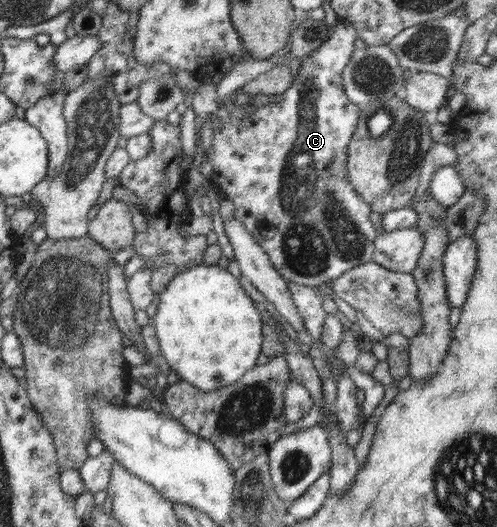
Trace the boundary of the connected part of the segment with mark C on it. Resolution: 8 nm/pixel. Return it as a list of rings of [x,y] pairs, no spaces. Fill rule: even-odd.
[[[339,20],[339,21],[338,21],[338,23],[337,23],[337,24],[336,24],[336,26],[334,26],[334,27],[333,27],[333,29],[331,29],[331,30],[328,30],[328,32],[327,32],[327,36],[326,36],[326,39],[325,39],[325,40],[324,40],[324,41],[323,41],[323,42],[322,42],[322,45],[319,45],[319,46],[318,46],[318,47],[317,47],[317,48],[316,48],[316,49],[313,49],[313,50],[312,50],[312,51],[311,51],[311,52],[310,52],[310,53],[309,53],[309,54],[308,54],[308,57],[304,57],[304,59],[302,59],[302,60],[301,60],[301,62],[302,62],[302,67],[300,67],[300,69],[298,69],[298,75],[296,75],[296,79],[294,79],[294,81],[293,81],[293,83],[292,83],[292,85],[290,85],[290,89],[286,89],[286,91],[284,91],[284,93],[282,93],[282,94],[281,94],[281,95],[280,95],[280,96],[281,96],[281,97],[282,97],[282,101],[270,101],[270,103],[266,103],[266,105],[262,105],[262,107],[256,107],[256,109],[254,109],[254,111],[252,111],[252,113],[250,113],[250,111],[246,111],[246,108],[247,108],[247,107],[246,107],[246,106],[245,106],[245,107],[236,107],[236,106],[235,106],[235,108],[234,108],[234,110],[233,110],[233,111],[232,111],[232,113],[231,113],[231,112],[230,112],[230,111],[228,111],[228,110],[227,110],[227,108],[228,108],[228,107],[227,107],[227,106],[228,106],[228,105],[227,105],[227,104],[224,104],[224,105],[220,105],[220,106],[219,106],[219,107],[218,107],[218,110],[216,110],[216,112],[214,112],[214,114],[211,114],[211,115],[209,115],[209,117],[208,117],[208,120],[206,120],[206,122],[204,122],[204,124],[202,124],[202,126],[198,126],[198,128],[196,128],[196,134],[195,134],[195,137],[196,137],[196,146],[200,146],[200,147],[201,147],[201,148],[202,148],[202,149],[203,149],[203,152],[204,152],[204,153],[205,153],[205,152],[206,152],[206,151],[208,151],[208,161],[209,161],[209,162],[207,162],[207,163],[206,163],[206,164],[207,164],[207,165],[212,165],[212,166],[213,166],[213,170],[212,170],[212,171],[213,171],[213,174],[212,174],[212,186],[213,186],[213,188],[214,188],[214,189],[215,189],[215,190],[217,190],[217,191],[219,191],[219,193],[220,193],[220,194],[221,194],[221,193],[224,193],[224,194],[226,194],[226,197],[227,197],[227,198],[228,198],[228,200],[230,200],[230,201],[231,201],[231,202],[232,202],[232,205],[233,205],[233,212],[232,212],[232,213],[233,213],[233,214],[234,214],[234,215],[233,215],[233,217],[234,217],[234,218],[236,218],[236,219],[237,219],[237,220],[238,220],[238,221],[241,221],[241,224],[242,224],[242,225],[244,225],[244,227],[245,227],[245,228],[246,228],[246,229],[247,229],[247,230],[248,230],[248,231],[249,231],[249,232],[250,232],[250,233],[251,233],[251,234],[252,234],[252,237],[253,237],[253,238],[254,238],[254,239],[255,239],[255,240],[256,240],[256,241],[257,241],[257,242],[258,242],[258,245],[260,245],[260,247],[261,247],[261,248],[262,248],[262,249],[263,249],[263,250],[264,250],[264,251],[265,251],[265,252],[266,252],[266,253],[267,253],[267,254],[268,254],[268,255],[269,255],[269,260],[270,260],[270,261],[271,261],[271,262],[272,262],[272,265],[273,265],[273,266],[274,266],[274,269],[276,269],[276,271],[277,271],[277,272],[278,272],[278,273],[279,273],[279,274],[280,274],[280,275],[281,275],[281,276],[282,276],[282,277],[283,277],[283,278],[284,278],[284,279],[285,279],[285,280],[286,280],[286,281],[291,281],[291,282],[294,282],[294,283],[297,283],[297,284],[300,284],[300,285],[307,285],[307,286],[308,286],[308,287],[311,287],[311,288],[313,288],[313,289],[317,289],[317,288],[318,288],[318,287],[319,287],[319,286],[320,286],[320,287],[323,287],[323,285],[324,285],[324,283],[328,283],[328,282],[329,282],[329,281],[330,281],[330,280],[333,280],[333,279],[336,279],[336,278],[339,278],[339,277],[340,277],[340,276],[341,276],[341,275],[342,275],[342,274],[343,274],[343,273],[344,273],[344,272],[347,272],[347,271],[348,271],[348,270],[351,270],[351,269],[352,269],[352,268],[353,268],[353,267],[356,267],[356,266],[359,266],[359,265],[360,265],[360,264],[361,264],[361,263],[366,263],[366,262],[367,262],[367,261],[373,261],[373,253],[374,253],[374,240],[375,240],[375,239],[376,239],[376,236],[377,236],[377,234],[378,234],[378,233],[377,233],[377,231],[376,231],[376,228],[374,228],[374,223],[372,223],[372,221],[371,221],[371,220],[370,220],[370,213],[371,213],[371,207],[370,207],[370,206],[368,206],[368,204],[366,204],[366,202],[364,202],[364,201],[363,201],[363,200],[362,200],[362,197],[360,197],[360,196],[359,196],[359,195],[358,195],[358,193],[357,193],[357,191],[356,191],[356,190],[355,190],[355,189],[354,189],[354,188],[353,188],[353,187],[352,187],[352,184],[351,184],[351,183],[350,183],[350,182],[349,182],[349,181],[348,181],[348,172],[347,172],[347,167],[346,167],[346,162],[347,162],[347,149],[348,149],[348,143],[350,143],[350,139],[352,139],[352,135],[354,135],[354,133],[356,133],[356,125],[358,125],[358,118],[359,118],[359,115],[360,115],[360,107],[358,107],[358,106],[356,106],[356,105],[354,105],[354,103],[352,103],[352,101],[350,101],[350,99],[348,99],[348,97],[347,97],[347,96],[346,96],[346,93],[345,93],[345,92],[344,92],[344,89],[343,89],[343,86],[342,86],[342,73],[343,73],[343,70],[344,70],[344,69],[345,69],[345,68],[346,68],[346,66],[348,66],[348,62],[350,62],[350,58],[352,58],[352,54],[353,54],[353,53],[354,53],[354,50],[355,50],[355,48],[354,48],[354,42],[355,42],[355,41],[356,41],[356,39],[357,39],[357,33],[356,33],[356,32],[355,32],[355,29],[354,29],[354,27],[352,27],[352,24],[351,24],[351,23],[350,23],[350,22],[349,22],[349,21],[344,21],[344,20],[341,20],[341,21],[340,21],[340,20]],[[214,118],[216,118],[216,119],[219,119],[219,125],[220,125],[220,131],[218,131],[218,130],[217,130],[217,129],[216,129],[216,128],[213,128],[213,126],[212,126],[212,119],[214,119]]]

